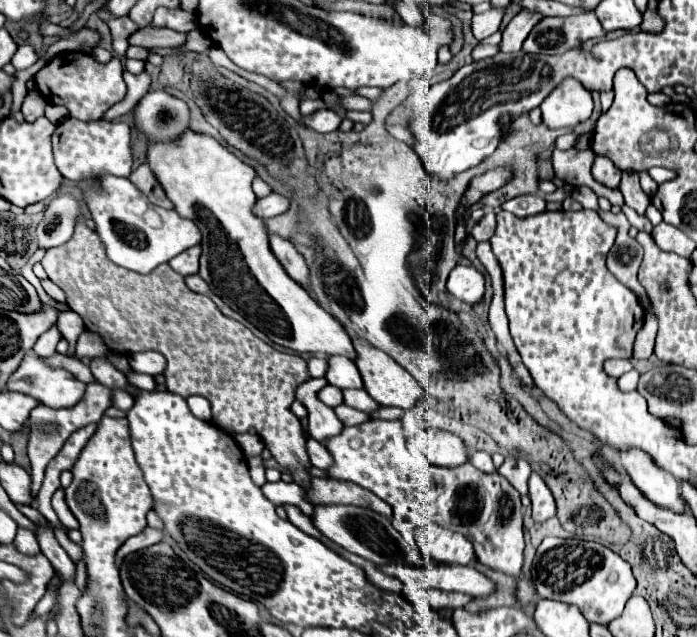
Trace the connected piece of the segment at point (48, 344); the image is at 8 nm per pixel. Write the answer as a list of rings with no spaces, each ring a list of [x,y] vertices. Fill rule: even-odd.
[[[52,327],[48,333],[44,333],[44,335],[40,337],[40,341],[36,341],[34,353],[36,353],[38,357],[52,357],[52,355],[56,353],[56,343],[58,343],[60,339],[62,339],[62,335],[60,335],[58,327]]]

